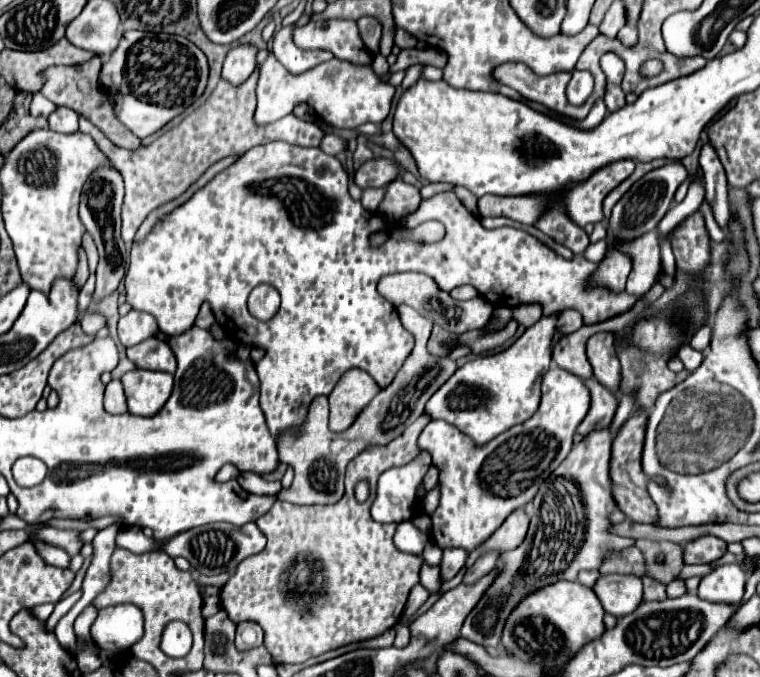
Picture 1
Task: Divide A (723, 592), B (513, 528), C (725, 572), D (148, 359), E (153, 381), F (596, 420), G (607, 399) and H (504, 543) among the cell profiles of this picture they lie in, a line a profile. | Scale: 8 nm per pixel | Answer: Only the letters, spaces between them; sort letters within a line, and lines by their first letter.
A C
B H
D
E
F G

